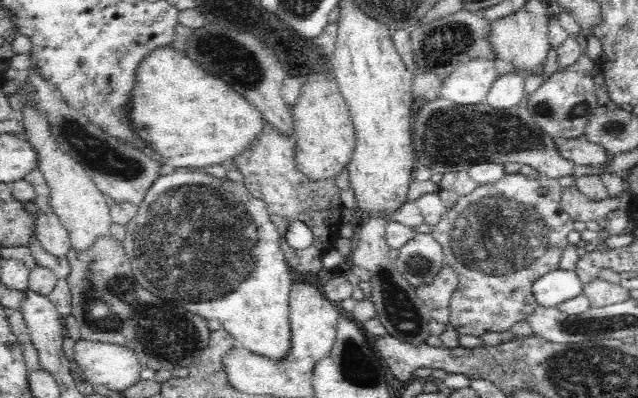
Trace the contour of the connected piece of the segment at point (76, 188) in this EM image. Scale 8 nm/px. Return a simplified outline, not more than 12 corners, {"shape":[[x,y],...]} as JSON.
{"shape":[[21,114],[51,207],[70,246],[86,250],[113,224],[105,195],[58,146],[50,122]]}

